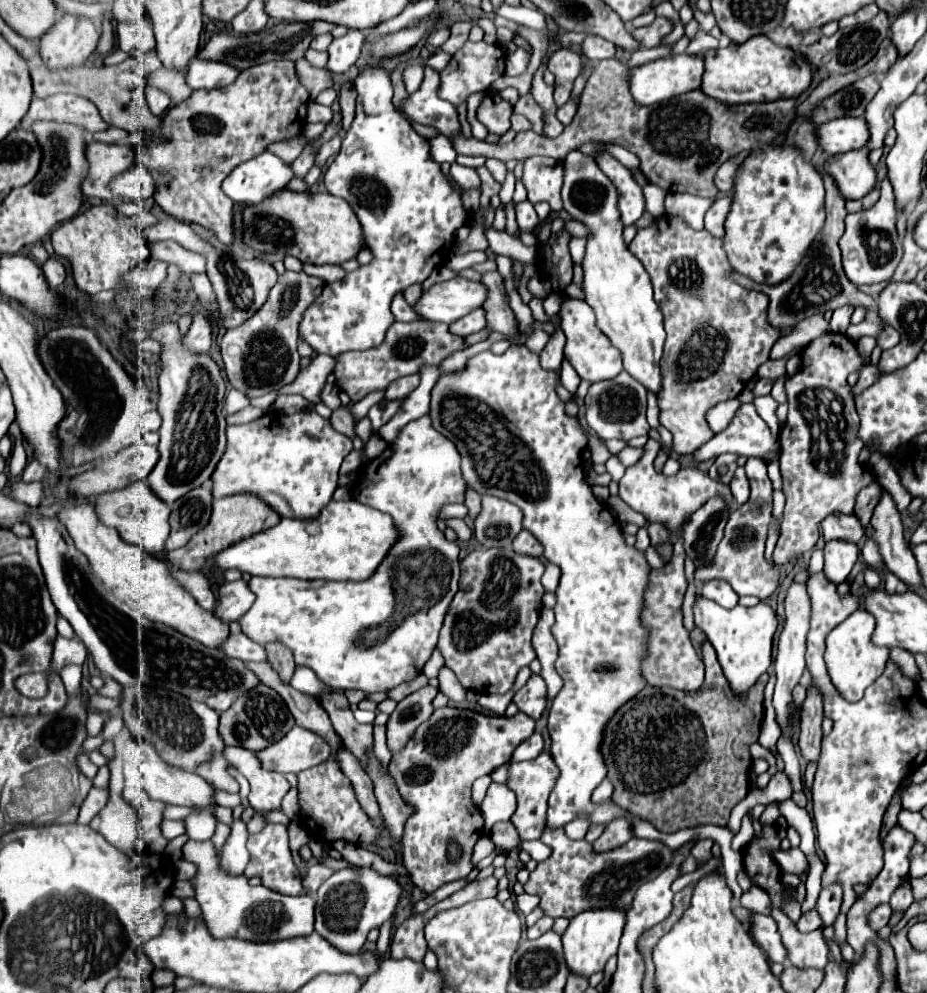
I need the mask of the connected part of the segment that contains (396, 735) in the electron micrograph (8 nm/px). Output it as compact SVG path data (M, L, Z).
M426 685L424 689L408 695L404 701L400 701L390 715L386 723L386 739L388 739L388 749L392 755L400 753L408 741L414 737L416 729L420 723L428 721L430 715L434 713L432 701L436 697L438 689L432 685Z

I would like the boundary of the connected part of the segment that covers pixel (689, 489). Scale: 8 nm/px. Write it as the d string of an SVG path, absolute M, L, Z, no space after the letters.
M650 439L646 443L646 451L644 457L626 469L626 475L620 479L620 497L634 509L640 511L648 521L662 521L668 525L670 531L674 531L688 513L700 509L710 497L714 495L722 495L726 499L726 503L732 503L732 493L726 485L712 481L708 477L708 473L704 473L698 467L684 467L680 469L678 475L674 477L666 477L666 475L658 475L654 471L654 459L660 451L660 443L656 443L654 439Z

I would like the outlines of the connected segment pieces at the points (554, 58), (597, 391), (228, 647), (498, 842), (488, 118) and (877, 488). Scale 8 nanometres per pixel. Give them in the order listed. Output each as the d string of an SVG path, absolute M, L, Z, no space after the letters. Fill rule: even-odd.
M558 49L548 59L548 69L556 75L556 87L554 87L554 101L556 105L564 105L570 97L572 83L582 71L582 59L572 49Z
M618 373L614 379L592 383L584 399L586 423L600 439L624 439L630 441L640 435L648 435L650 425L646 423L646 387L640 385L632 375Z
M230 633L218 649L222 653L226 653L228 657L236 657L242 661L264 661L266 659L264 647L258 645L256 641L252 641L244 633Z
M504 821L504 823L496 823L490 829L490 839L494 841L496 847L506 849L506 851L514 851L520 841L520 835L516 833L516 827L510 821Z
M488 95L478 107L476 117L488 129L488 133L500 137L510 129L510 115L512 105L508 101L502 101L498 95Z
M874 481L872 485L868 485L866 489L862 489L862 491L860 491L860 497L856 499L858 503L856 503L854 515L858 515L858 517L860 517L862 525L868 525L868 523L870 523L872 513L874 513L874 505L878 503L880 495L882 495L882 485L880 485L880 483L876 483L876 481Z

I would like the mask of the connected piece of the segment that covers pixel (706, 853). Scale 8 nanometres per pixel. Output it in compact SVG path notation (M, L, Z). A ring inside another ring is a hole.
M712 839L698 841L698 843L694 845L694 849L692 849L692 855L694 855L698 861L708 861L708 859L710 859L710 849L712 849L713 845L714 841L712 841Z

